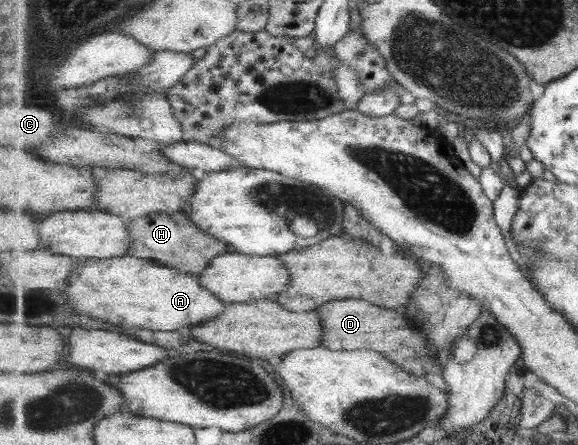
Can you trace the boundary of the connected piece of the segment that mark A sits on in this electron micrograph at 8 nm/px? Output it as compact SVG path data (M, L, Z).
M124 254L120 257L90 258L73 269L66 295L82 315L102 319L120 327L142 327L150 331L180 331L180 327L213 320L225 312L226 303L204 285L198 274L184 273L154 260Z

